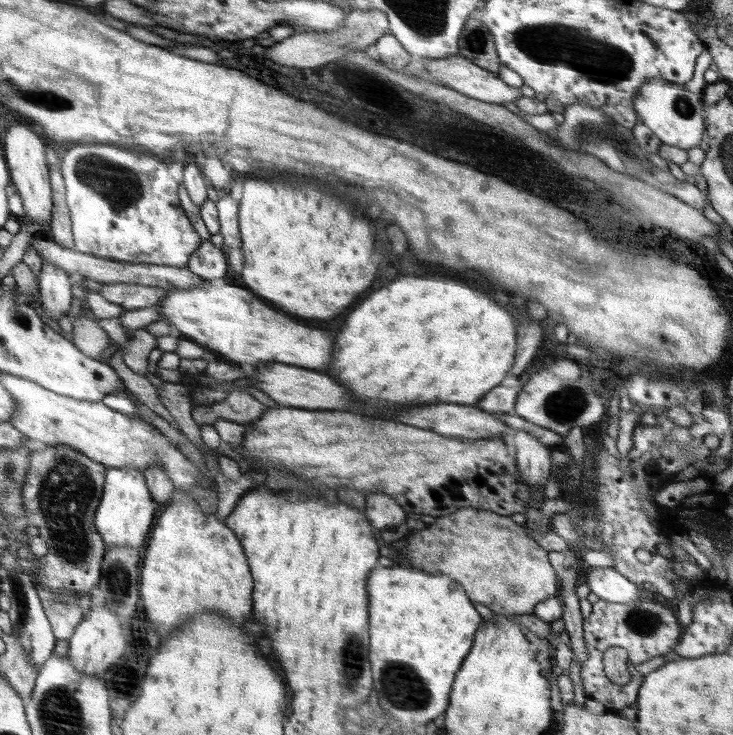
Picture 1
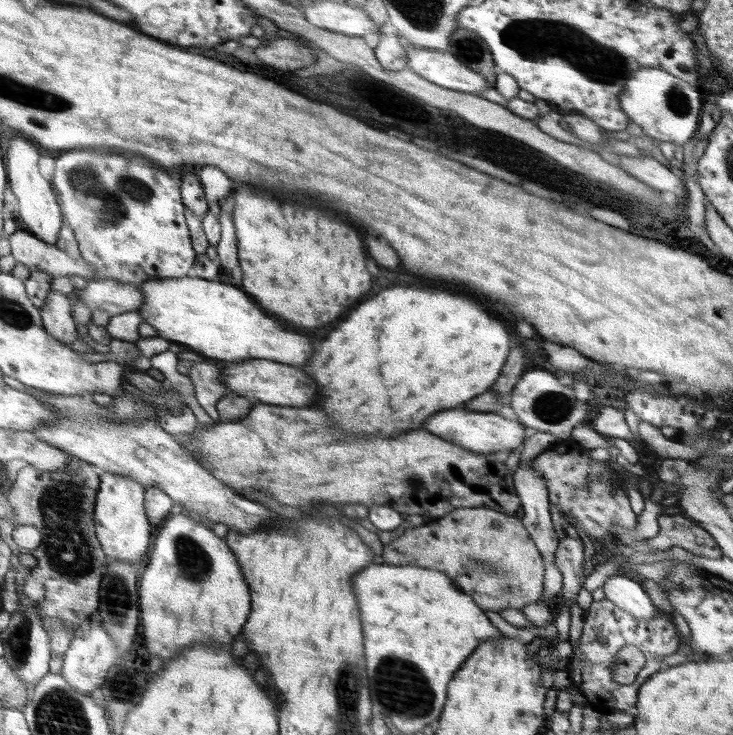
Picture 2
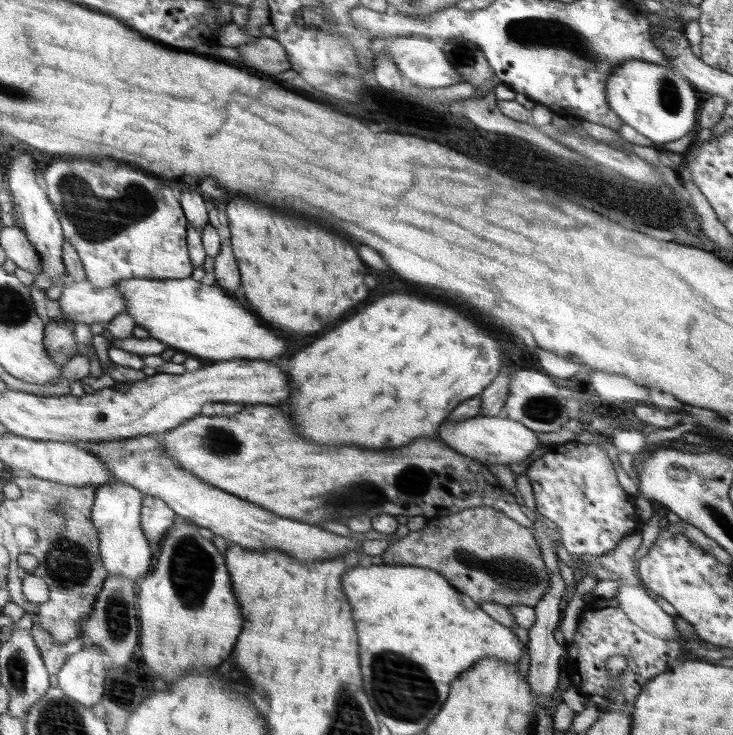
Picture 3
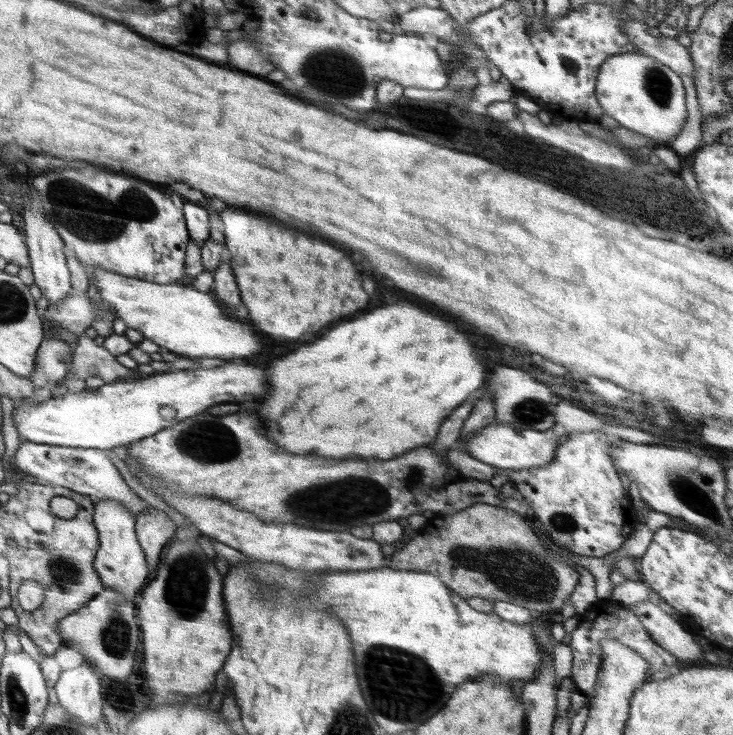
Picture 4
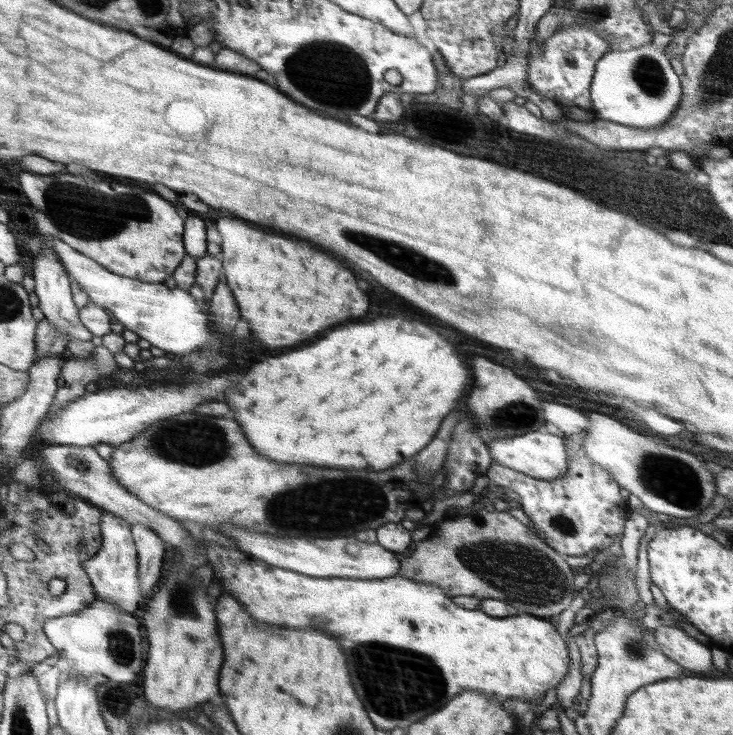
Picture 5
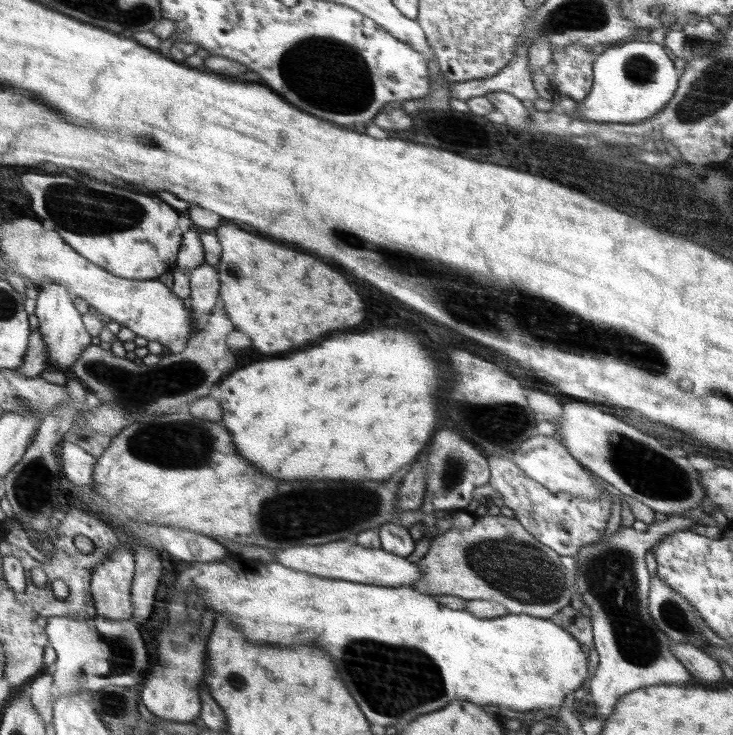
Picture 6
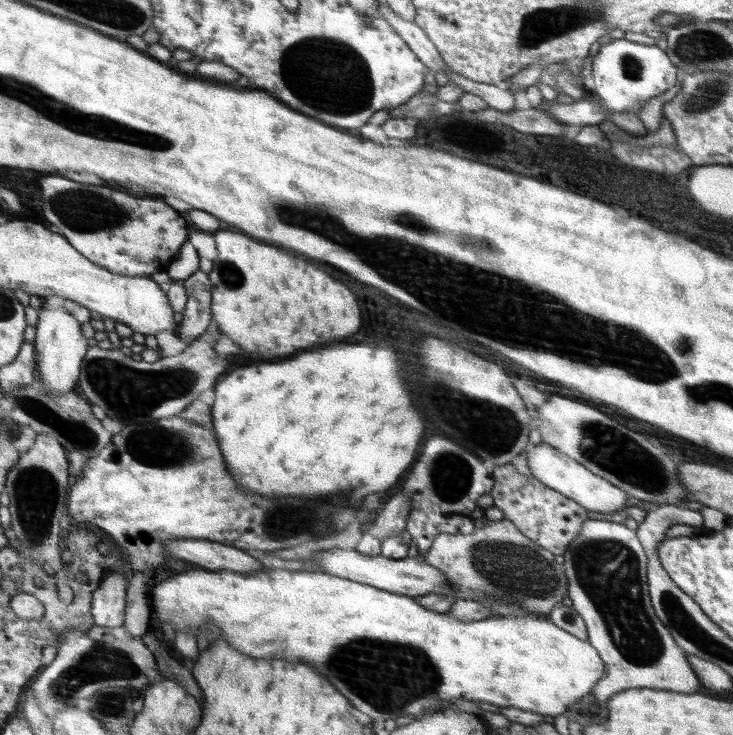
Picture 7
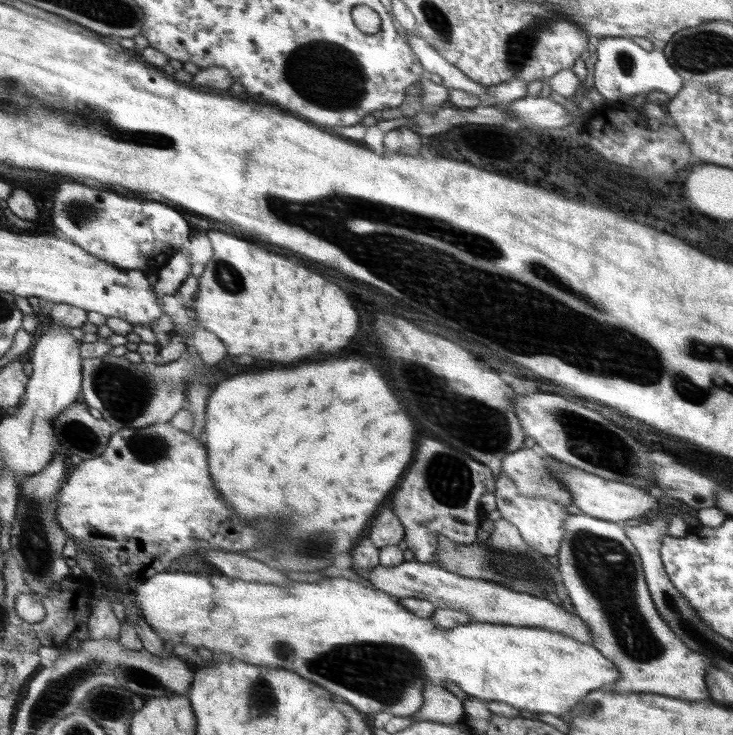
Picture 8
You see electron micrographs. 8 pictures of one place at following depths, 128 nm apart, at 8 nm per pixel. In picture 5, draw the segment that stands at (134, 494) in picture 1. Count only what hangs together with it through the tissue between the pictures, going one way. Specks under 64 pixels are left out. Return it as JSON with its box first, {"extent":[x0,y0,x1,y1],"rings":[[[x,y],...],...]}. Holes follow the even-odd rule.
{"extent":[85,511,143,614],"rings":[[[103,511],[102,519],[103,547],[102,550],[88,563],[85,569],[92,577],[97,598],[119,606],[122,610],[134,614],[138,602],[143,600],[138,582],[138,553],[130,536],[128,521],[112,512]]]}

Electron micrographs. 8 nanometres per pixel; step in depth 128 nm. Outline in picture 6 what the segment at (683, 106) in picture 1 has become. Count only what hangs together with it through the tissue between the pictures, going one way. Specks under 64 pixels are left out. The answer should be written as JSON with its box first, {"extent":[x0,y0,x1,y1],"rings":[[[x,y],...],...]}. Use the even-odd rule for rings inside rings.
{"extent":[571,41,678,124],"rings":[[[631,41],[609,47],[593,62],[593,86],[571,116],[600,124],[639,123],[668,106],[676,94],[678,74],[662,44]]]}

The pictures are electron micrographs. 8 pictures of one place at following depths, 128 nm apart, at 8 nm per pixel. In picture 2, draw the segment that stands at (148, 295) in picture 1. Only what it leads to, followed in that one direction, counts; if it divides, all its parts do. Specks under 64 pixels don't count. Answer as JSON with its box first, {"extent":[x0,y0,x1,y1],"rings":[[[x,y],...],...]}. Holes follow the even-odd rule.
{"extent":[74,280,145,317],"rings":[[[89,280],[87,286],[74,293],[75,300],[84,301],[92,312],[104,310],[110,317],[136,311],[145,300],[145,294],[136,285],[116,280]]]}

